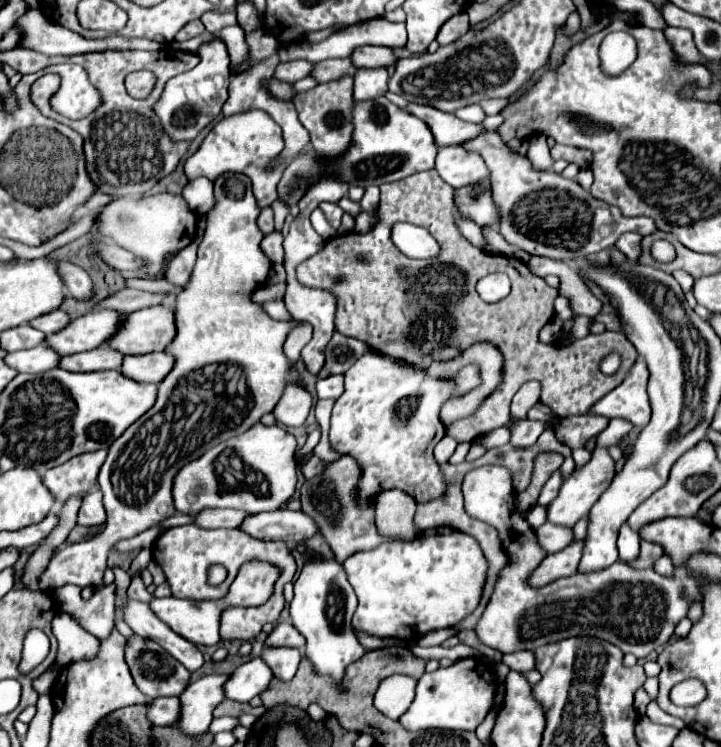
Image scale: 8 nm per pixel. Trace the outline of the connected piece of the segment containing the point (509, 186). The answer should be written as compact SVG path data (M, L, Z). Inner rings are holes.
M485 131L461 143L461 147L469 153L479 153L490 171L491 195L499 211L499 233L507 243L529 255L555 261L585 259L615 245L625 231L637 231L639 235L657 231L655 221L649 217L625 219L619 215L619 209L591 199L591 193L581 189L573 179L565 179L553 171L535 171L531 161L525 155L511 153L495 131ZM531 193L537 193L537 203L521 203Z

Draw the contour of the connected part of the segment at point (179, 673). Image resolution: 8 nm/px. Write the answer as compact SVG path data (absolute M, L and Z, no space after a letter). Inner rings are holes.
M131 635L127 639L125 661L127 661L129 669L131 669L135 685L141 689L143 695L147 695L147 699L179 695L187 687L187 683L189 683L189 675L191 673L179 661L175 661L163 647L159 647L151 639L143 639L141 635Z

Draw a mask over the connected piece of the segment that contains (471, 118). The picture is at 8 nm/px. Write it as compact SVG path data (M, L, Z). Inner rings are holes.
M467 105L467 107L461 107L455 111L455 115L463 121L469 121L469 123L481 123L485 119L485 113L479 105Z

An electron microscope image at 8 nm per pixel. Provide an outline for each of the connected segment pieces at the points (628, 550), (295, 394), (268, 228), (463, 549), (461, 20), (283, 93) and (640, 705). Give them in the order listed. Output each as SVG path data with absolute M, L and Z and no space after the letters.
M627 523L621 527L621 533L619 533L619 541L617 541L617 547L619 547L619 559L625 561L625 563L633 563L637 561L637 555L639 555L639 541L641 537L633 531L629 531Z
M287 383L279 403L273 409L277 423L287 427L301 427L305 423L305 403L301 405L301 393L305 393L305 389L299 385L295 387L295 383Z
M266 207L261 210L257 223L259 223L259 229L265 235L269 235L274 230L274 213L271 207Z
M435 527L421 531L413 541L383 543L371 551L355 553L343 569L359 599L353 627L377 637L417 641L425 633L453 627L473 613L483 597L489 563L479 543L457 529Z
M461 11L459 15L453 15L451 19L447 19L447 23L443 23L443 27L441 27L439 33L437 33L437 43L439 43L439 45L455 43L455 41L461 39L467 31L469 31L467 13Z
M271 79L271 81L267 83L267 87L269 87L269 91L271 91L277 99L289 99L289 101L291 101L291 97L295 95L293 89L291 89L291 85L289 85L289 83L283 83L283 81L279 81L279 79Z
M639 689L635 693L635 709L637 709L637 713L639 715L645 715L645 709L647 709L649 703L651 703L651 697L647 695L647 691L645 689Z

